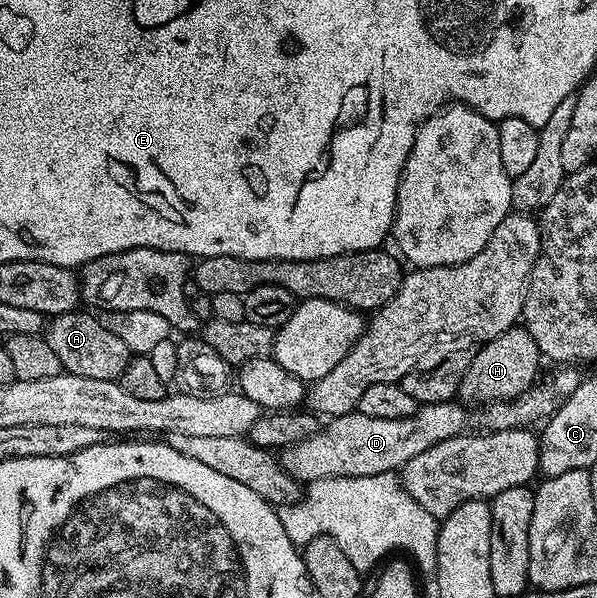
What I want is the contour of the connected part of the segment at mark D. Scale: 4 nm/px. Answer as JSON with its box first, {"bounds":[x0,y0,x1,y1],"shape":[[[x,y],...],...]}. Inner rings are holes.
{"bounds":[280,365,580,481],"shape":[[[562,365],[541,381],[535,382],[534,386],[517,395],[515,399],[495,399],[493,401],[483,402],[475,411],[469,411],[467,404],[462,401],[451,401],[449,403],[428,403],[419,406],[416,413],[408,417],[368,417],[362,415],[357,409],[348,415],[336,415],[329,420],[330,423],[323,426],[311,439],[305,439],[299,443],[293,443],[292,446],[285,448],[281,452],[280,462],[285,467],[289,475],[294,476],[299,481],[313,481],[316,479],[331,479],[332,477],[368,477],[376,473],[388,473],[389,471],[397,472],[405,467],[412,457],[417,457],[419,453],[424,453],[424,449],[432,449],[445,439],[451,439],[457,435],[467,433],[482,433],[487,431],[507,431],[524,427],[533,428],[533,423],[541,424],[543,421],[556,414],[562,408],[562,402],[565,401],[571,393],[578,388],[580,382],[579,368],[574,365]]]}

